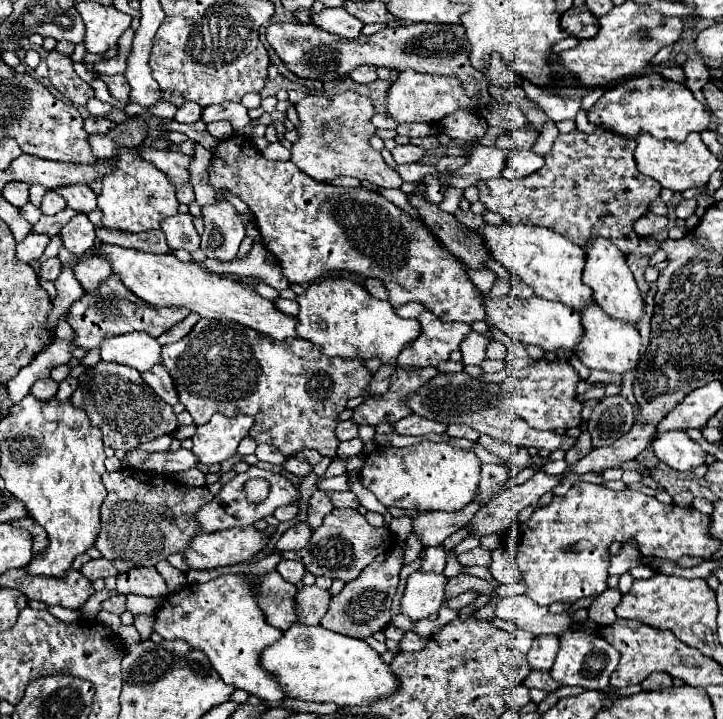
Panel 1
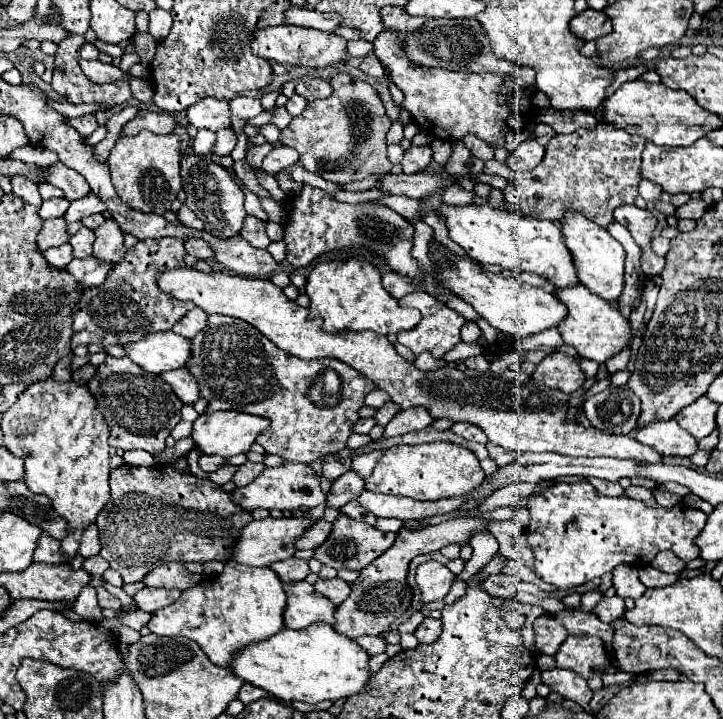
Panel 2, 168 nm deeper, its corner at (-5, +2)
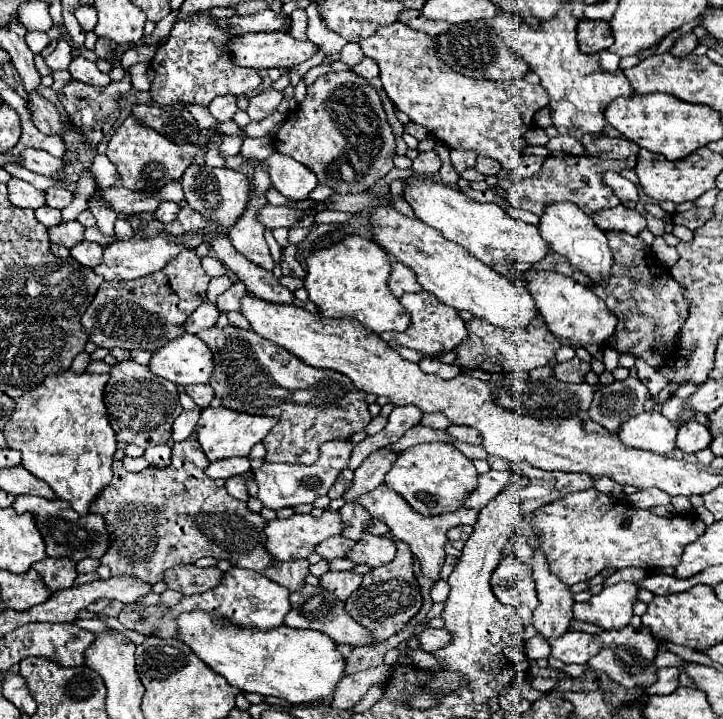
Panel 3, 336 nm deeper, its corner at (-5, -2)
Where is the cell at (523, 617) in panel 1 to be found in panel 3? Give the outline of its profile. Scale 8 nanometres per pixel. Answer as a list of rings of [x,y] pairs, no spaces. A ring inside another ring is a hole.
[[[633,615],[633,621],[619,631],[601,631],[595,635],[597,641],[603,643],[601,647],[601,663],[591,663],[591,667],[605,671],[613,681],[619,685],[631,689],[631,687],[647,687],[655,681],[655,653],[657,653],[657,641],[651,635],[651,631],[641,623],[639,615]]]

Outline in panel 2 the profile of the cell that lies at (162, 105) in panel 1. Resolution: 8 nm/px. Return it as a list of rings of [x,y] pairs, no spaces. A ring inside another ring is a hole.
[[[133,77],[130,80],[130,89],[134,98],[143,103],[152,103],[154,91],[148,82],[141,78]]]

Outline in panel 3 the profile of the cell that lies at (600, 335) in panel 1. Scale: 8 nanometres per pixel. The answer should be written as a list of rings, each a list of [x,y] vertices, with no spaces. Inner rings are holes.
[[[529,273],[527,289],[537,303],[537,311],[559,339],[569,339],[573,347],[599,345],[603,347],[609,337],[615,333],[617,317],[609,313],[607,305],[585,285],[579,281],[559,275],[559,273]]]

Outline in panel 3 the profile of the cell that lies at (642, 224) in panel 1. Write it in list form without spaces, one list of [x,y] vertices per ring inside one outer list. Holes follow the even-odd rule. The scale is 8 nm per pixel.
[[[619,205],[613,209],[601,209],[595,215],[595,225],[603,231],[625,231],[637,237],[647,227],[647,221],[639,211]]]

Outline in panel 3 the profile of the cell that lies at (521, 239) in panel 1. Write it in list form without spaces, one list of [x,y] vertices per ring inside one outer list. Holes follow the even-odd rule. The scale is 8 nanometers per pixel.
[[[413,181],[405,187],[403,197],[413,207],[417,219],[437,229],[445,239],[465,247],[471,255],[475,255],[489,267],[495,265],[509,267],[513,263],[537,263],[539,259],[545,257],[545,253],[551,253],[537,225],[513,219],[495,203],[475,203],[457,189],[447,187],[443,183]]]

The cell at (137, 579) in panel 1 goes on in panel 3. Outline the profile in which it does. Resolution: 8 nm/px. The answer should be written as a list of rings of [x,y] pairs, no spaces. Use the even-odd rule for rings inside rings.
[[[177,565],[165,571],[163,581],[167,583],[167,589],[179,591],[183,595],[197,595],[219,585],[221,577],[223,573],[219,573],[217,567],[199,569],[195,565]]]

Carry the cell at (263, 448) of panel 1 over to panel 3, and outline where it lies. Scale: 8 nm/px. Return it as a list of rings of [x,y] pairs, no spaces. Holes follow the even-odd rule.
[[[235,457],[235,459],[221,459],[221,461],[213,461],[207,469],[205,475],[211,479],[229,479],[233,475],[241,475],[247,473],[251,469],[251,461],[249,457]]]

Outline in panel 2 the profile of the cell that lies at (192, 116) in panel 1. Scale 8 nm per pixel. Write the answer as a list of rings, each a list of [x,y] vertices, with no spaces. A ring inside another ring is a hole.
[[[205,97],[187,109],[187,119],[195,129],[219,131],[219,129],[231,127],[229,101]]]

